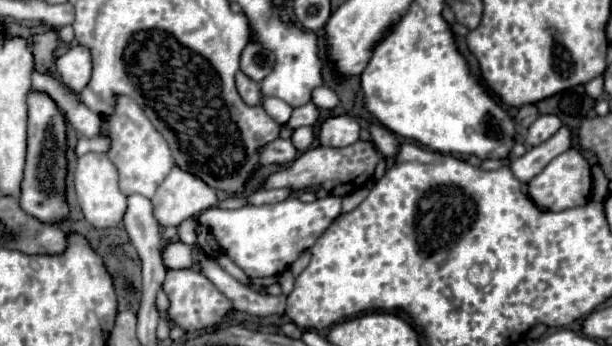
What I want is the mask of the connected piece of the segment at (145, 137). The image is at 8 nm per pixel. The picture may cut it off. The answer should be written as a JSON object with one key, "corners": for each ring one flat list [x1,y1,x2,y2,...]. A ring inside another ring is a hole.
{"corners":[[121,96,115,108,115,114,111,118,103,118,101,130,109,130,111,134,111,148,109,158,119,170,119,190,129,194,141,194,147,198,153,198,159,184,165,180,165,176,175,166,171,158,171,150,163,136,155,130,155,126,147,120,143,110,127,96]]}

